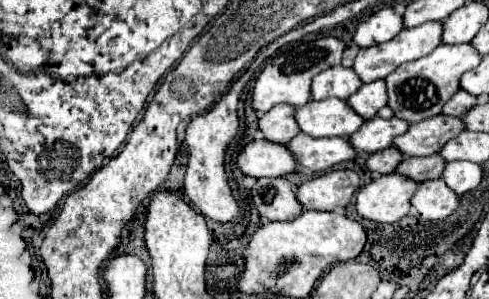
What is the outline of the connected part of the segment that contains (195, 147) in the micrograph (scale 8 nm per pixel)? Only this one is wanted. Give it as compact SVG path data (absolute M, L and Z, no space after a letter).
M247 69L233 85L231 89L221 97L221 101L207 111L205 115L197 115L189 121L187 131L185 131L185 143L189 149L189 163L187 163L187 173L185 173L185 195L189 197L189 203L193 209L203 213L207 219L213 221L231 221L237 215L237 201L231 193L231 187L227 183L223 159L225 159L225 149L229 141L237 135L239 131L239 117L237 117L237 103L243 87L249 83L253 77L255 69Z

